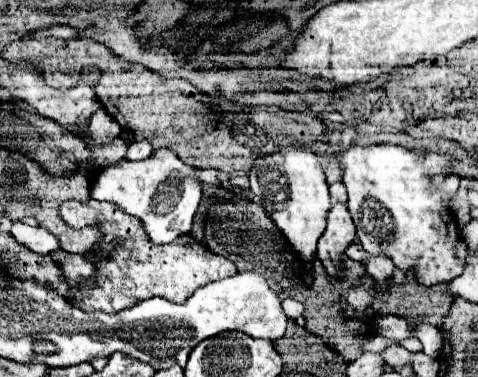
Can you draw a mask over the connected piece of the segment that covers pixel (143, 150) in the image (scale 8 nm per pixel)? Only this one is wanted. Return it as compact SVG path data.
M147 139L143 141L135 141L135 143L131 143L129 145L129 151L127 151L127 159L145 159L145 157L149 157L153 153L153 147L151 147L151 143L147 143Z

